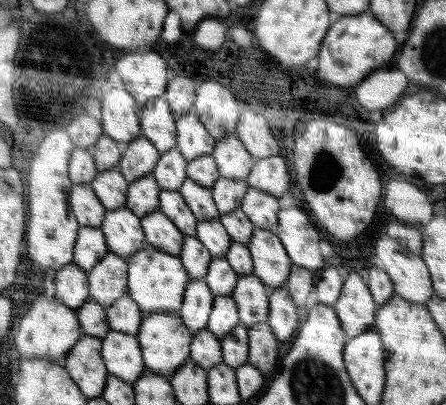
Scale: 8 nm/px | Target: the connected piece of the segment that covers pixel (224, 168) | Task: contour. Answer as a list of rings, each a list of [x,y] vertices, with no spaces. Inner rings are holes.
[[[235,134],[217,140],[212,155],[220,176],[237,180],[248,179],[255,161]]]

